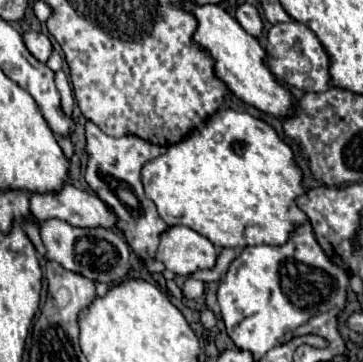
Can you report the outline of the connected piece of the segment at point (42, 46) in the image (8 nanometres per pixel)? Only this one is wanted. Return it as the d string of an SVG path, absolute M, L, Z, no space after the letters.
M26 31L22 37L24 37L24 43L26 43L28 51L30 51L38 61L46 63L48 57L50 57L50 53L52 53L52 43L50 43L50 39L48 39L46 35L42 35L42 33L36 33L36 31Z

